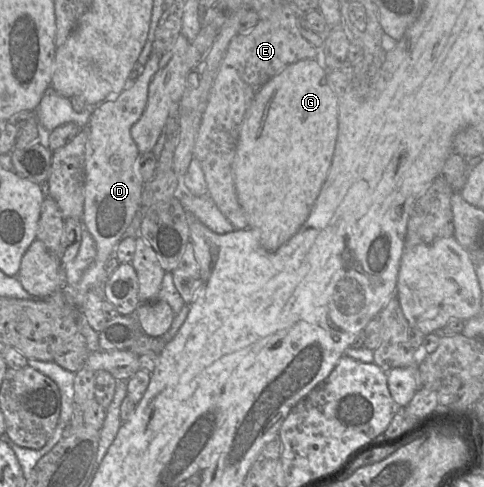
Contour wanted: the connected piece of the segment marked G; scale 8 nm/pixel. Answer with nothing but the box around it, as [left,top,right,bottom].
[234,58,338,252]

